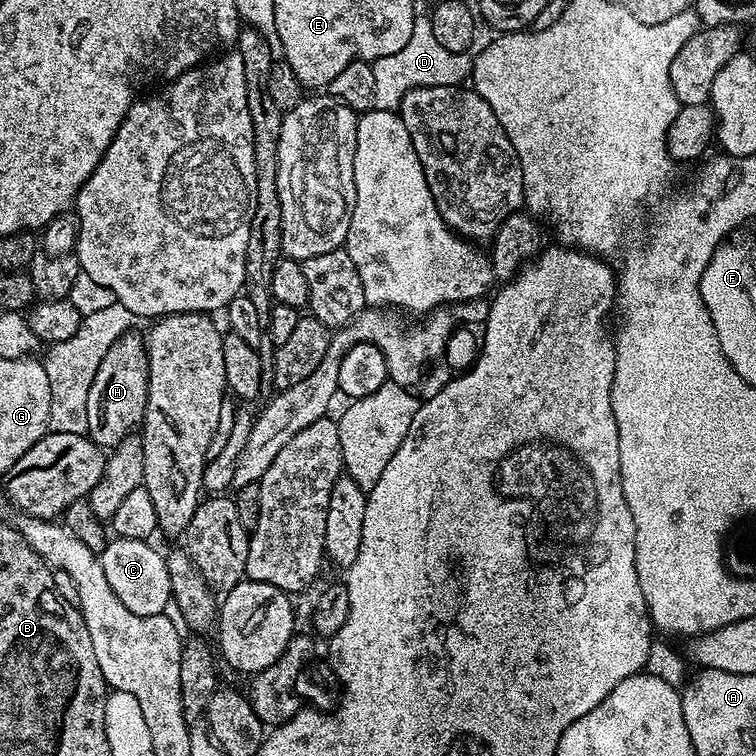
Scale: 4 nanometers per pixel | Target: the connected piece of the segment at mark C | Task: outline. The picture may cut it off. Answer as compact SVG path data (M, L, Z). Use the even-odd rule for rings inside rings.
M109 539L103 553L99 555L102 574L106 574L106 582L110 582L110 590L118 594L122 606L139 616L159 616L165 611L173 599L170 574L167 573L165 557L152 549L147 540Z

